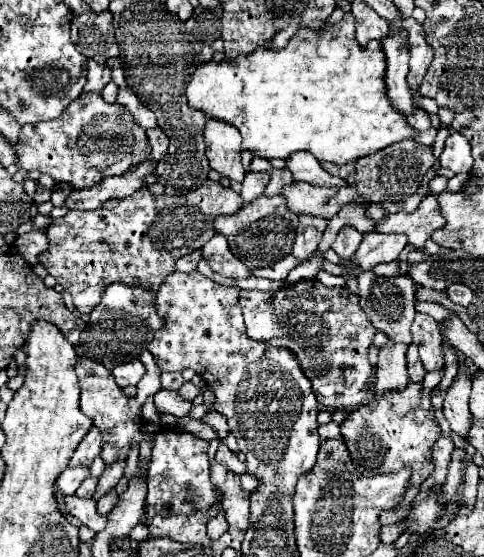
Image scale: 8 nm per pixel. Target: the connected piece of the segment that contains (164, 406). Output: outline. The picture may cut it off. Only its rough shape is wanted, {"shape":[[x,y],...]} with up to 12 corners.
{"shape":[[161,389],[155,407],[175,417],[187,417],[193,401],[177,391]]}

